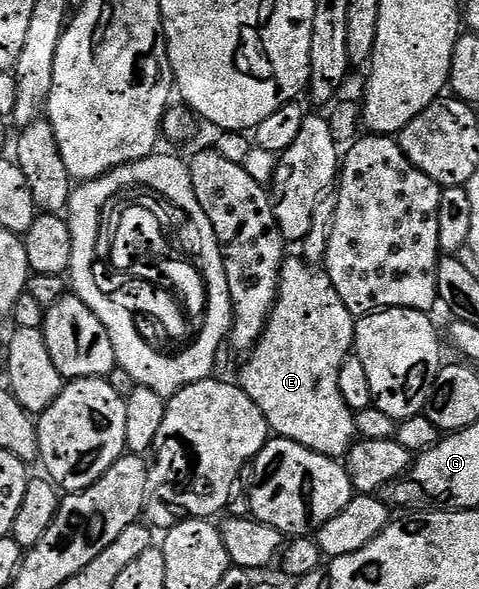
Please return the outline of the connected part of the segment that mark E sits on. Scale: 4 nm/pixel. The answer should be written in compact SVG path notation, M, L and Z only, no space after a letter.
M289 256L284 262L276 305L260 341L247 354L245 361L248 362L240 369L238 384L254 403L258 403L258 411L262 411L275 436L290 439L315 453L340 459L358 437L356 414L346 407L346 399L342 399L342 391L338 391L338 371L342 371L342 363L353 352L356 343L357 318L352 316L346 303L338 299L338 291L334 291L334 283L330 283L327 272L296 257Z

